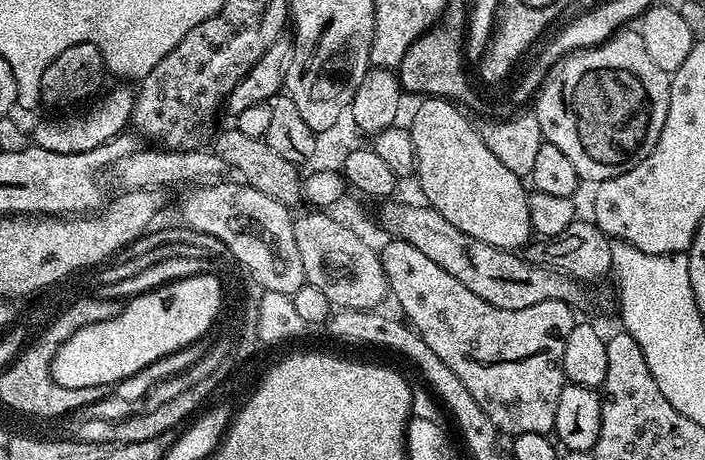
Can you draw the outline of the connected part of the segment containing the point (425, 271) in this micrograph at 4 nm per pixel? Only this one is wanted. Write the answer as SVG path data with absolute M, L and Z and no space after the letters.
M395 238L379 249L381 264L388 278L390 296L400 303L403 319L411 324L416 332L462 378L462 386L474 394L474 402L494 422L501 433L509 437L518 434L547 434L556 427L558 398L562 398L564 379L564 340L570 338L570 330L578 322L573 305L566 302L538 302L538 306L526 306L526 310L502 310L482 302L478 294L470 294L454 274L446 274L438 262L430 262L426 254L414 250L404 240Z

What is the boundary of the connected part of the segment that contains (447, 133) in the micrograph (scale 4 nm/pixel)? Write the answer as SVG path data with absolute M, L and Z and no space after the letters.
M424 98L419 101L420 104L416 108L416 113L412 116L412 124L410 123L410 131L412 141L414 142L414 154L416 155L415 179L420 179L420 188L424 191L423 199L427 201L431 208L438 214L442 214L442 218L446 218L446 222L451 222L453 226L458 226L458 230L462 230L462 234L470 234L470 238L478 238L478 242L486 242L490 246L498 246L509 250L520 250L525 247L533 239L532 231L532 208L528 205L529 189L526 187L525 181L521 177L514 174L514 170L506 170L506 166L502 166L502 162L498 162L498 158L494 158L494 154L490 154L490 146L486 146L486 142L482 142L479 127L474 123L471 124L465 113L453 101L441 100L439 98Z

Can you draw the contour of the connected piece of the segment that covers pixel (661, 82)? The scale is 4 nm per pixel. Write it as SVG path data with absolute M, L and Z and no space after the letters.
M621 30L603 44L561 55L553 64L556 65L548 68L548 77L534 97L534 115L538 118L545 141L558 146L558 150L570 158L574 170L578 170L584 182L618 178L618 174L634 170L642 158L654 151L662 134L662 126L666 126L672 85L669 73L660 69L650 58L639 31Z

